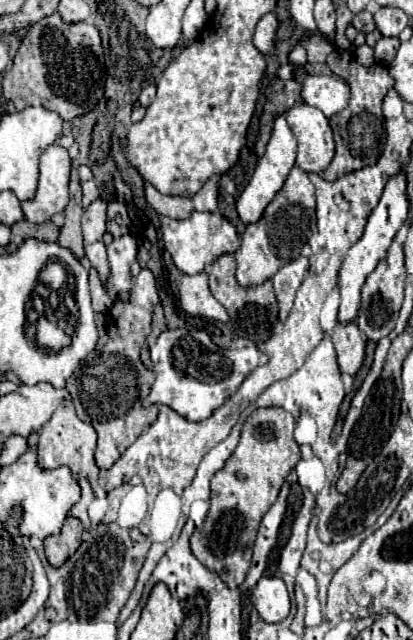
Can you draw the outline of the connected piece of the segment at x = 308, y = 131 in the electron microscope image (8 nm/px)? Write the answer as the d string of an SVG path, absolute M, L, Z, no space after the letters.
M300 103L284 117L298 141L296 165L306 173L322 173L334 157L334 139L326 115L308 103Z

